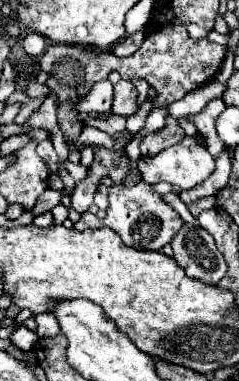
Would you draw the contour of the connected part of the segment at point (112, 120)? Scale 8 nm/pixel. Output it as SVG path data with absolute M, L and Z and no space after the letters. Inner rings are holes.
M111 114L105 120L87 117L84 122L87 126L95 127L109 135L126 130L126 117L121 115Z

